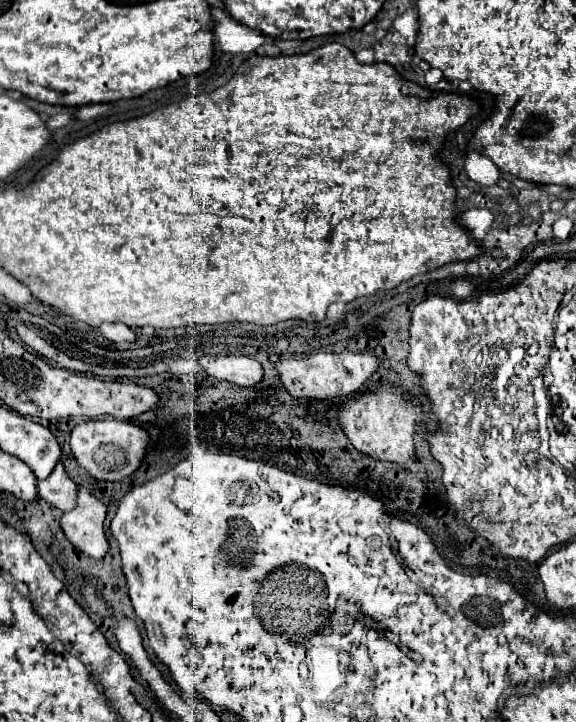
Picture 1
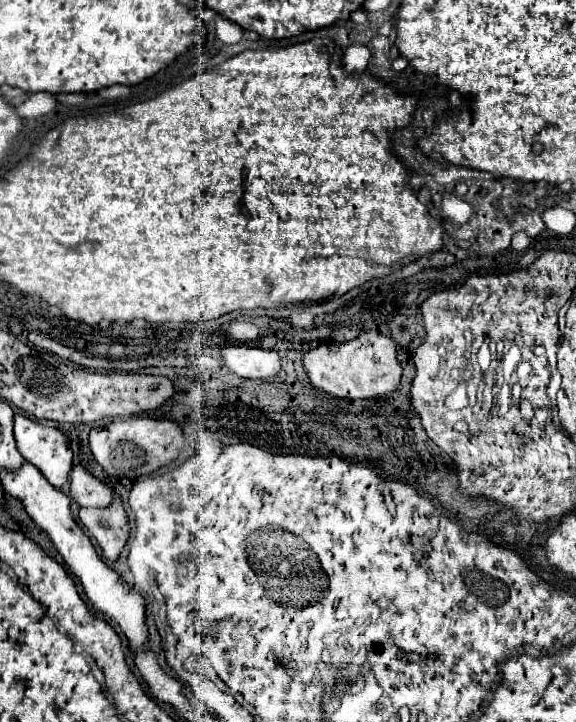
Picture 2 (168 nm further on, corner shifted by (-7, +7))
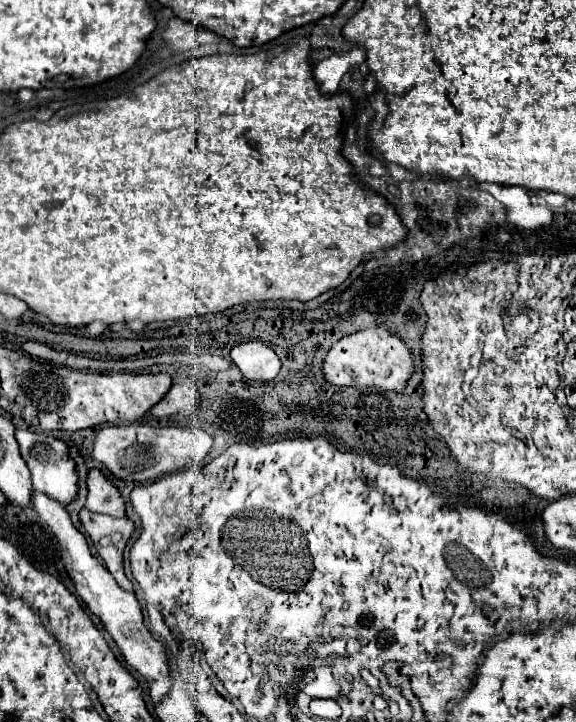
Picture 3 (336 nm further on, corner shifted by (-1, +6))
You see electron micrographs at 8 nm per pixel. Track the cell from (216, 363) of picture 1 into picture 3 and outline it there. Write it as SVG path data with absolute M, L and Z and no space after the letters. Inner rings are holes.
M245 342L231 350L231 360L249 380L273 380L281 368L277 354L261 342Z

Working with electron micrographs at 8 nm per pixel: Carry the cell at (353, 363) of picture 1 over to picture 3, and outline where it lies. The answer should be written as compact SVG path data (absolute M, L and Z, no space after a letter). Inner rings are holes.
M367 328L351 336L343 336L331 346L323 360L323 378L337 388L381 388L401 392L413 372L409 348L385 328Z

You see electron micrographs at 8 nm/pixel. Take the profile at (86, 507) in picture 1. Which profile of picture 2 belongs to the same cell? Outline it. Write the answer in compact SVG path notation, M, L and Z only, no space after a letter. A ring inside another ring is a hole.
M119 495L113 497L113 505L105 509L79 509L79 519L87 527L87 531L97 539L103 555L109 561L117 561L127 539L129 539L129 519L121 505ZM97 521L107 521L109 527L101 527Z

